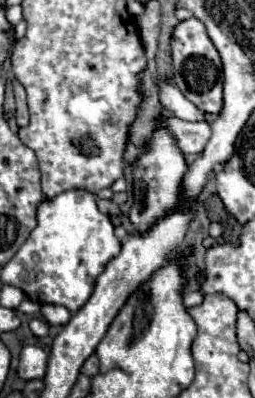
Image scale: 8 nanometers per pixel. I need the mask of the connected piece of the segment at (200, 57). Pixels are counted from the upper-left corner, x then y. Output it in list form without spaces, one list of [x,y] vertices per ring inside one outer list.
[[[185,19],[173,29],[171,37],[171,57],[173,57],[173,81],[181,93],[203,113],[217,115],[223,107],[223,77],[221,77],[221,59],[211,43],[205,25],[199,19]]]

